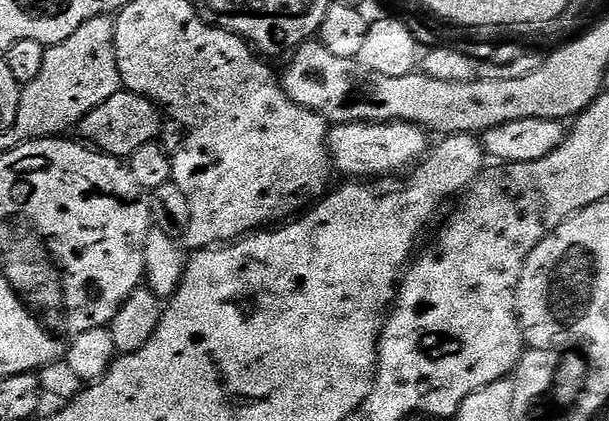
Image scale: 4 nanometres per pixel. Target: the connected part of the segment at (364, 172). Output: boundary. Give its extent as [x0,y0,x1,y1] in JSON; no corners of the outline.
[328,122,430,178]

